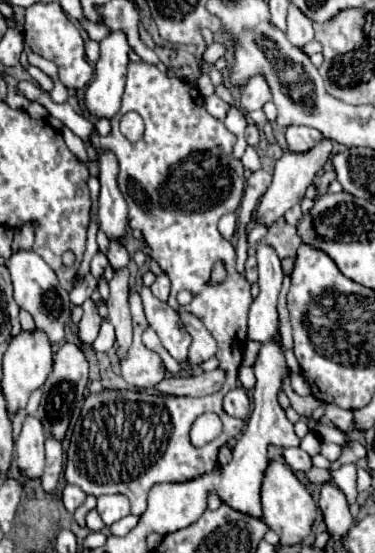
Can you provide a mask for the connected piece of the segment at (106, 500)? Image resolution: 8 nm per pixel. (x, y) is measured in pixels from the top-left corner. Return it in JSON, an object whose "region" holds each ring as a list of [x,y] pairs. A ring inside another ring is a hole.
{"region":[[[123,493],[101,495],[101,497],[97,497],[97,513],[101,515],[105,525],[113,525],[115,521],[119,521],[131,513],[131,505]]]}

